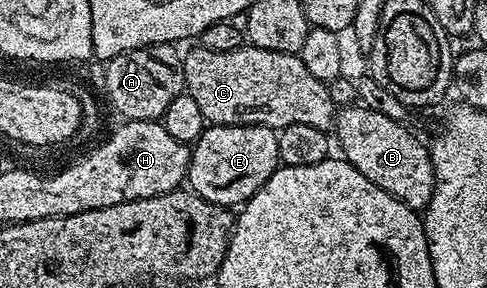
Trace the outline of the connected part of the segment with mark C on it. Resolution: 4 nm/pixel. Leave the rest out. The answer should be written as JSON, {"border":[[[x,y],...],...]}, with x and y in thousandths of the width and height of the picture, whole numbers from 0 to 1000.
{"border":[[[499,149],[485,177],[427,177],[413,163],[396,163],[374,198],[374,243],[378,247],[378,288],[382,292],[382,319],[394,330],[394,344],[402,344],[405,365],[411,368],[411,399],[419,399],[419,413],[431,434],[540,434],[565,455],[606,434],[608,427],[624,427],[632,441],[649,441],[663,455],[678,455],[686,444],[686,410],[690,403],[690,372],[682,358],[682,330],[678,326],[676,292],[657,274],[649,274],[649,260],[641,260],[641,247],[632,247],[632,233],[624,233],[618,194],[608,184],[577,184],[575,177],[550,177],[548,170],[528,170],[526,160],[511,149]]]}

